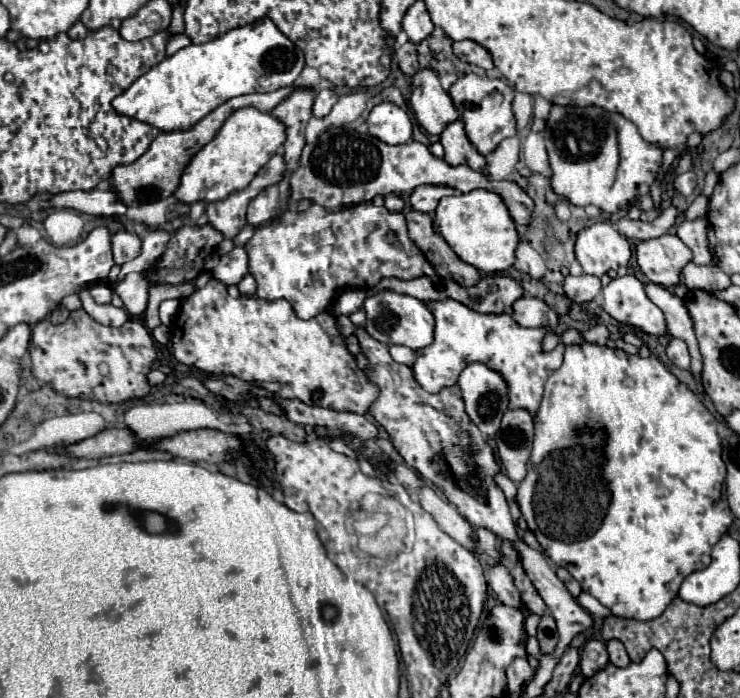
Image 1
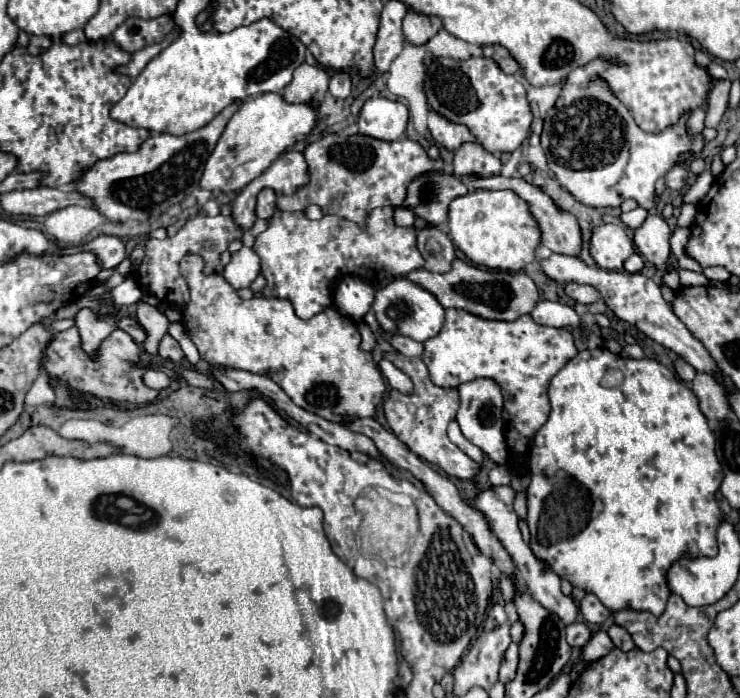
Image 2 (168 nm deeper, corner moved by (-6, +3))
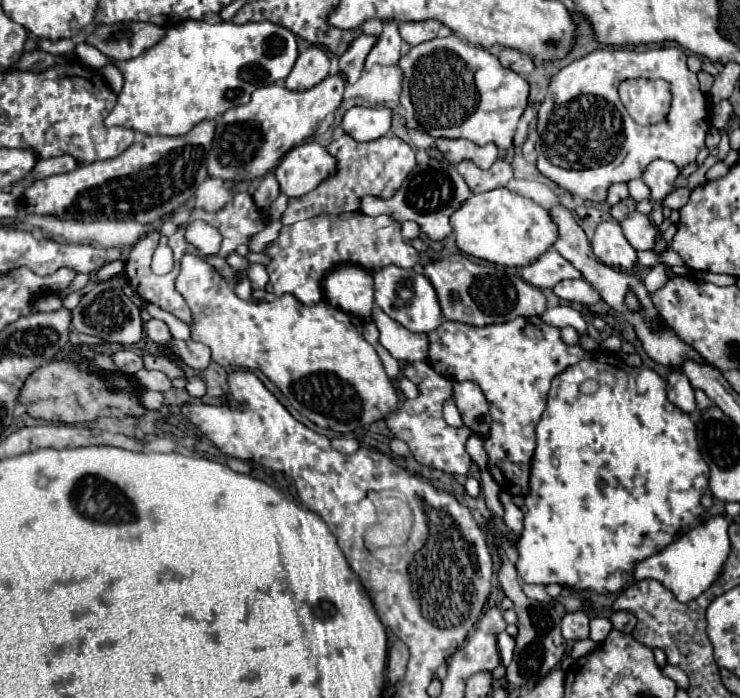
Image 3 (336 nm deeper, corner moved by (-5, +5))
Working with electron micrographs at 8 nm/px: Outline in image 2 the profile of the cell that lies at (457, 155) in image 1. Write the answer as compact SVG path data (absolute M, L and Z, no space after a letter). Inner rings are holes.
M462 143L454 151L454 175L468 175L476 173L482 177L498 175L500 173L500 159L492 153L488 153L480 143Z

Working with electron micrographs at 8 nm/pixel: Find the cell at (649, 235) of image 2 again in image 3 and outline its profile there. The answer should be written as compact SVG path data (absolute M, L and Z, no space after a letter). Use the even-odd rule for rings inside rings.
M633 211L629 213L623 221L621 221L621 229L627 237L627 241L631 243L631 247L635 247L637 251L647 251L655 245L657 239L657 227L649 221L647 215Z

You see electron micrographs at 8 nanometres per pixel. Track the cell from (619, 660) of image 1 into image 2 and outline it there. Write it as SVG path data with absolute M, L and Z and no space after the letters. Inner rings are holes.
M612 625L612 627L608 629L608 635L610 635L610 639L614 641L614 645L616 645L620 651L628 653L628 651L634 649L632 637L630 637L630 633L628 633L626 629L622 629L622 627L618 627L618 625Z

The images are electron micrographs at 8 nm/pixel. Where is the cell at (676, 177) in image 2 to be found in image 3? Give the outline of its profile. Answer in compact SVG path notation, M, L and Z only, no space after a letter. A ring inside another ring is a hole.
M663 159L651 161L641 175L643 183L651 191L653 201L663 201L673 191L677 177L679 177L679 169L673 163L667 163Z

